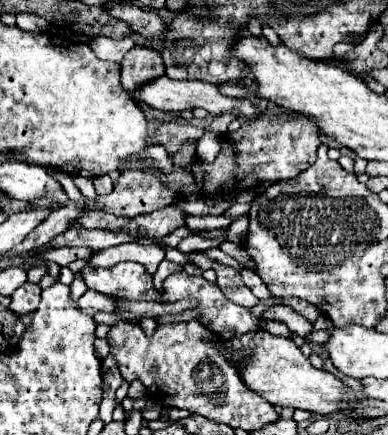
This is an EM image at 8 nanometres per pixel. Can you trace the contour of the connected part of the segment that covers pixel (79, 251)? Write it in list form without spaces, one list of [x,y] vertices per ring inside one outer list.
[[[45,248],[43,252],[39,252],[39,256],[43,260],[55,262],[59,266],[67,266],[69,262],[73,262],[75,258],[91,258],[95,252],[89,248]]]

